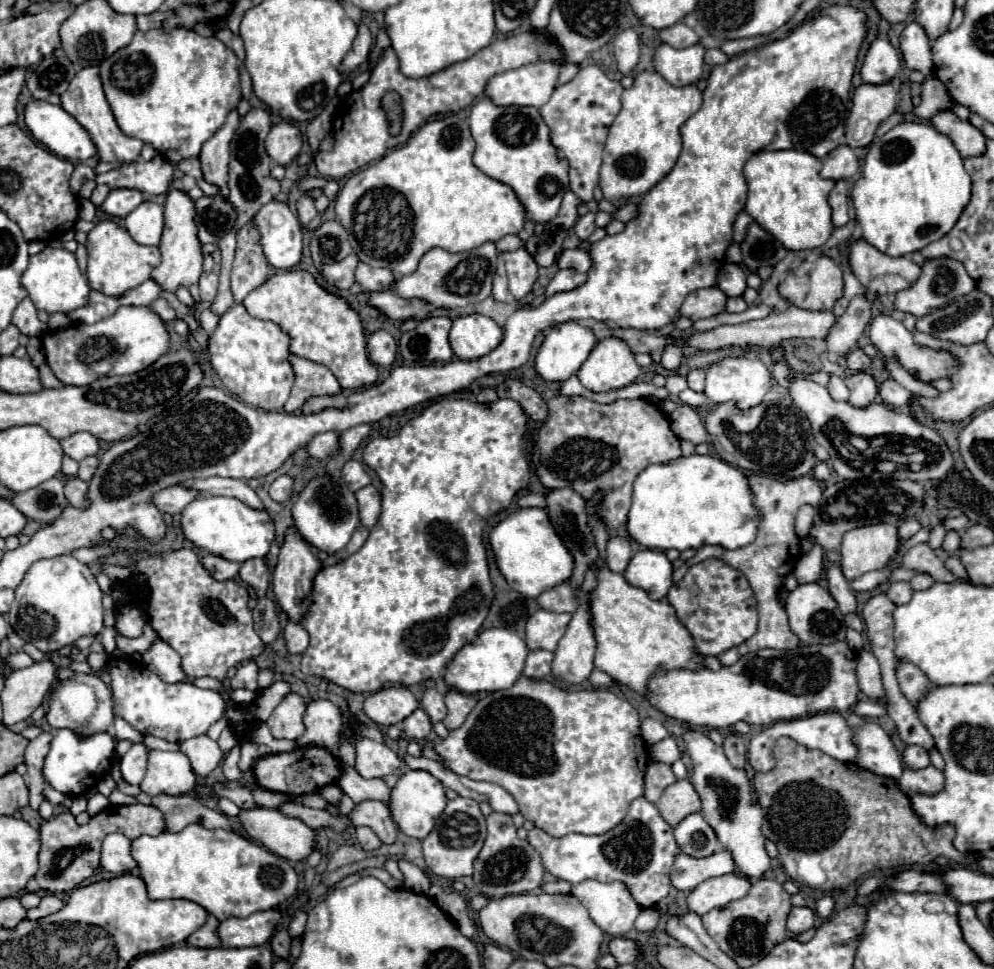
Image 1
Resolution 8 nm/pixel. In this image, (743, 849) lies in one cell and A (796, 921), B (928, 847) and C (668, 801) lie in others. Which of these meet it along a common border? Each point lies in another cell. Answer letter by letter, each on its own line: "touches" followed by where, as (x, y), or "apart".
A: apart
B: touches (760, 807)
C: touches (696, 793)

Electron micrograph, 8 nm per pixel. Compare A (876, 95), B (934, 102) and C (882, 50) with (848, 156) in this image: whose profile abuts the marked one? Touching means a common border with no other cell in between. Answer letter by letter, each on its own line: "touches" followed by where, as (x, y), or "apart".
A: touches (851, 147)
B: apart
C: apart

